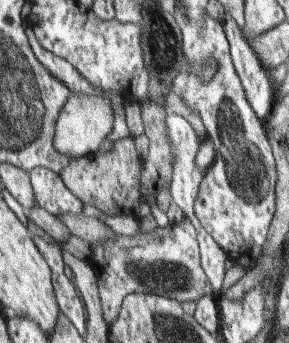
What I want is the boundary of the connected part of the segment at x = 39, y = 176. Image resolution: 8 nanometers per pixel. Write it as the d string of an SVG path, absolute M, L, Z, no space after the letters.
M34 168L28 174L36 206L54 216L82 214L83 203L65 187L59 174L46 168Z

